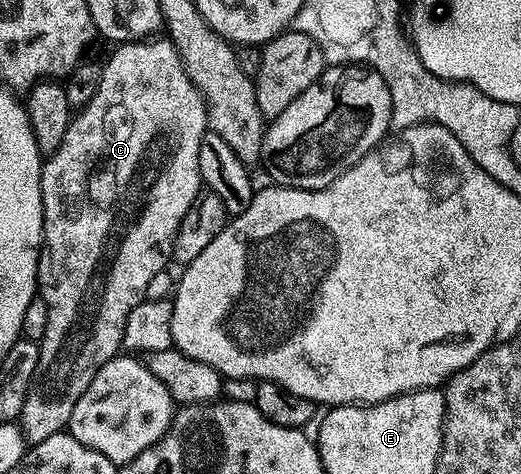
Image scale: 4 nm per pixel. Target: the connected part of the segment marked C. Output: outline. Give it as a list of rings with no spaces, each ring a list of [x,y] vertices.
[[[154,38],[149,42],[122,42],[115,47],[118,49],[102,64],[102,81],[100,90],[96,90],[96,98],[92,98],[71,119],[68,134],[64,134],[64,142],[60,142],[60,150],[45,157],[42,165],[42,238],[45,259],[50,259],[50,281],[41,285],[40,298],[48,306],[48,330],[44,330],[44,338],[38,344],[36,374],[32,374],[22,413],[17,419],[22,430],[22,439],[30,446],[44,442],[44,438],[52,438],[52,434],[63,431],[69,425],[72,410],[76,407],[76,402],[80,402],[80,394],[88,390],[88,382],[96,378],[100,366],[119,355],[124,338],[124,322],[128,322],[128,314],[132,314],[132,310],[136,310],[136,306],[140,306],[140,302],[146,299],[148,281],[155,274],[167,271],[169,264],[166,263],[171,263],[174,254],[176,230],[180,230],[184,214],[188,214],[198,193],[204,188],[200,174],[200,142],[208,131],[206,103],[188,78],[174,45],[169,39],[158,39]]]

